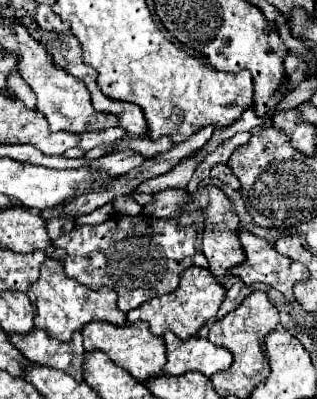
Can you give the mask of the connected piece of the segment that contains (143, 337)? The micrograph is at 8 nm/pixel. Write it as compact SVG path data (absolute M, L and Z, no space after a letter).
M95 321L83 327L83 339L85 339L85 351L103 351L113 363L129 371L137 381L145 383L151 377L159 377L161 369L165 365L165 343L163 337L155 337L149 331L149 325L145 321L127 323L123 327L109 325L103 321Z

